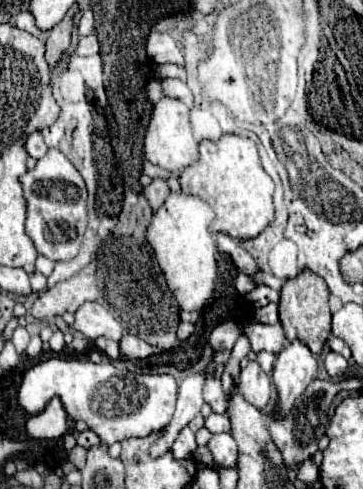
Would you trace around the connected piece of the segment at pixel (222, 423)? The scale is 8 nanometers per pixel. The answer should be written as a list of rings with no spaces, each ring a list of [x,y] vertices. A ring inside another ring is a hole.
[[[212,413],[204,427],[210,431],[210,433],[224,433],[224,431],[230,431],[230,421],[228,421],[228,415],[218,415],[218,413]]]

